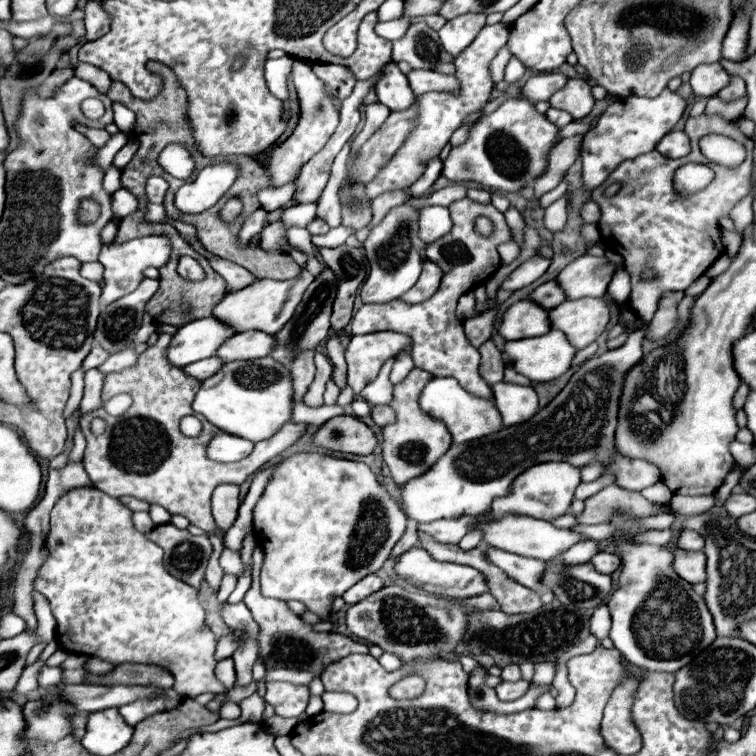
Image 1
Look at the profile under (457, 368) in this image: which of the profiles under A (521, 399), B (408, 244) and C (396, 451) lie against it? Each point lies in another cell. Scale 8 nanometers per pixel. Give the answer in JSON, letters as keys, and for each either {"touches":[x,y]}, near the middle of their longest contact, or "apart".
{"A":{"touches":[492,392]},"B":{"touches":[381,303]},"C":{"touches":[424,370]}}

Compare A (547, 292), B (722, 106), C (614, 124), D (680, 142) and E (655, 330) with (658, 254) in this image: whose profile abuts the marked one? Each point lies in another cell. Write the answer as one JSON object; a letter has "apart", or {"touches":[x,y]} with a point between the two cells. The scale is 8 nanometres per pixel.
{"A":"apart","B":{"touches":[721,115]},"C":{"touches":[619,164]},"D":{"touches":[678,157]},"E":{"touches":[659,300]}}

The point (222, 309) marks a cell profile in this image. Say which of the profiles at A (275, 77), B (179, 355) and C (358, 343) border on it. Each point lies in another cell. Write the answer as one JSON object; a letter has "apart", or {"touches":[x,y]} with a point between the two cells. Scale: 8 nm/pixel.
{"A":"apart","B":{"touches":[223,322]},"C":"apart"}

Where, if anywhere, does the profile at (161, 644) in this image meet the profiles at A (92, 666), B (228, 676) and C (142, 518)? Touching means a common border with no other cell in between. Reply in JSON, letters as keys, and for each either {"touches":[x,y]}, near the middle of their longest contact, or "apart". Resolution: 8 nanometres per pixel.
{"A":{"touches":[103,659]},"B":{"touches":[219,681]},"C":{"touches":[135,525]}}

